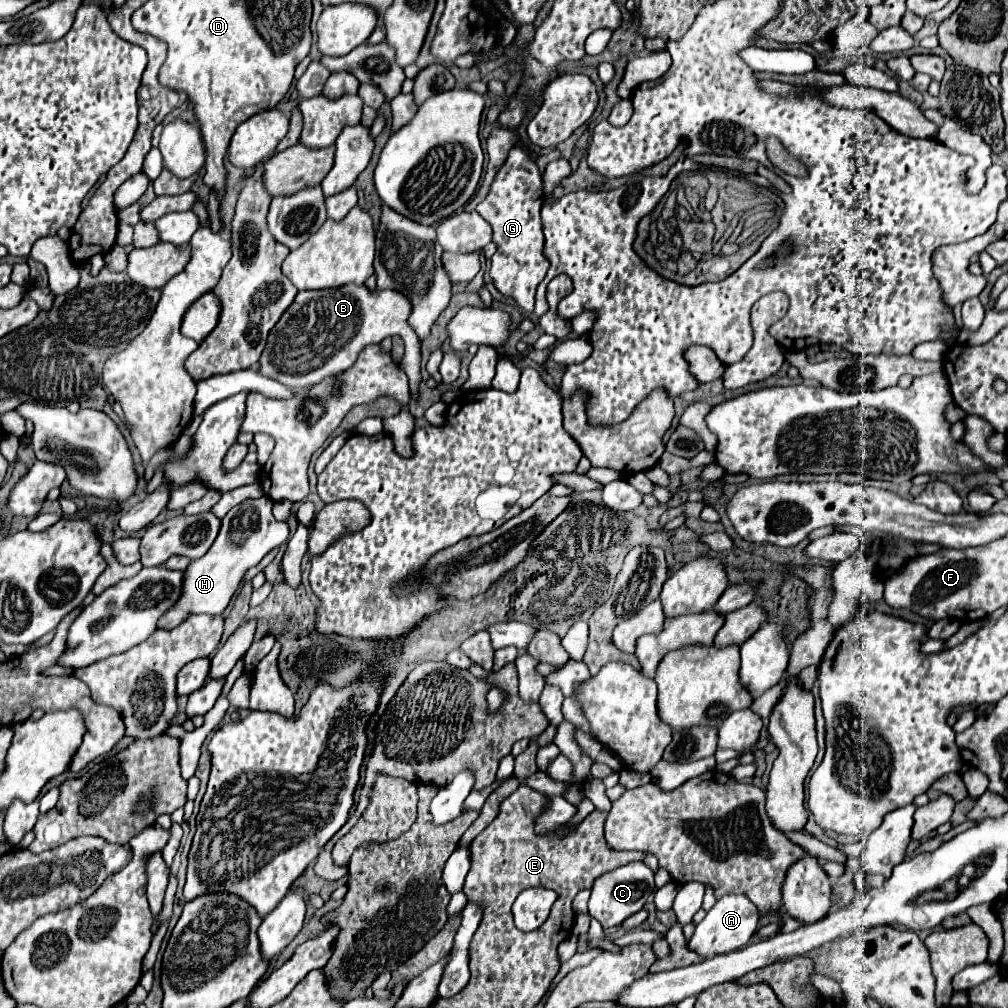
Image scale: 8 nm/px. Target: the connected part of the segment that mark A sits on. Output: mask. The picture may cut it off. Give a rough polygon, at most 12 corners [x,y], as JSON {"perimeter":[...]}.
{"perimeter":[[746,896],[720,898],[688,940],[702,958],[750,942],[758,926]]}

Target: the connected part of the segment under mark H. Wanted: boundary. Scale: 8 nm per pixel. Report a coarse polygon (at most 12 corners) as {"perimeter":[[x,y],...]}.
{"perimeter":[[270,498],[222,518],[158,628],[220,616],[246,570],[288,540]]}

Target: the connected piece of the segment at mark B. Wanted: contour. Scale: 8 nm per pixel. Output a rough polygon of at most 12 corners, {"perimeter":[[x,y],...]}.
{"perimeter":[[358,284],[298,292],[260,372],[292,390],[400,336],[416,396],[412,306]]}

